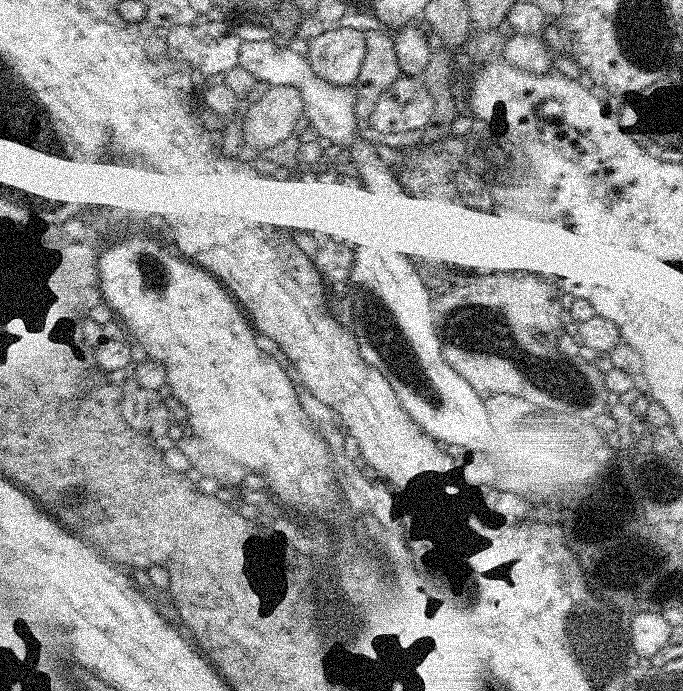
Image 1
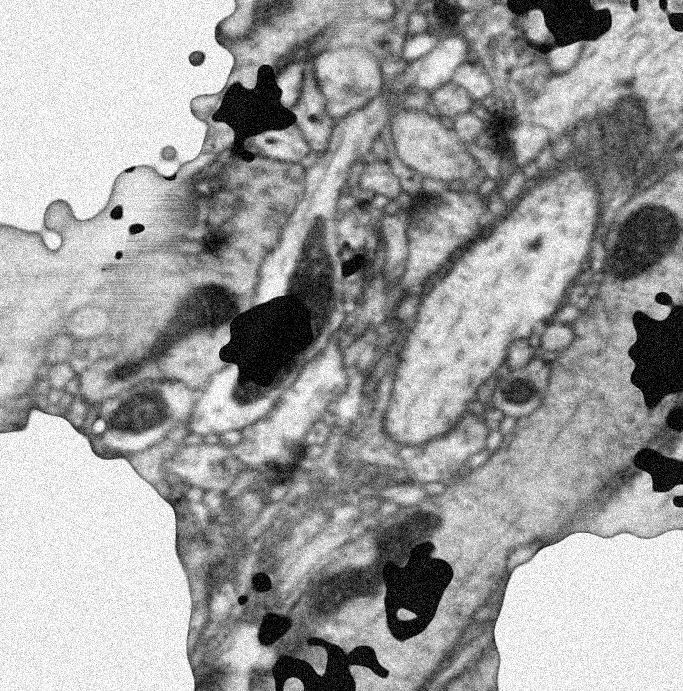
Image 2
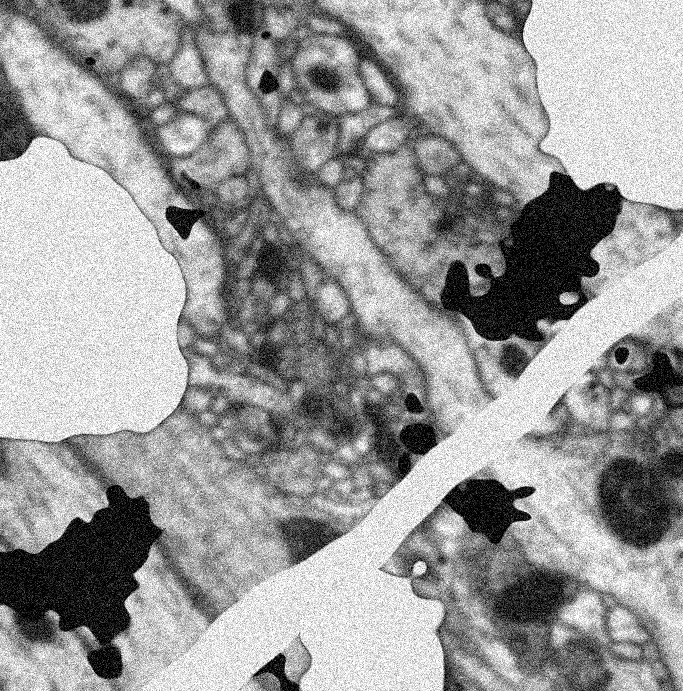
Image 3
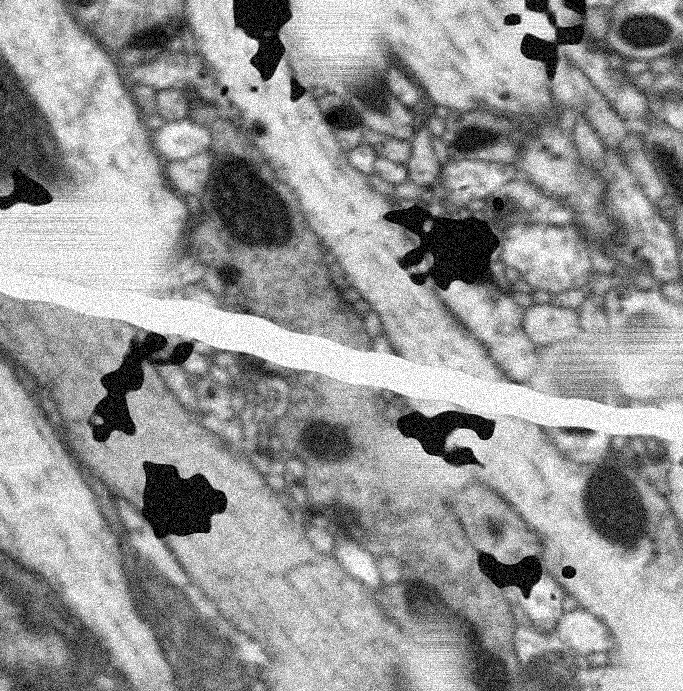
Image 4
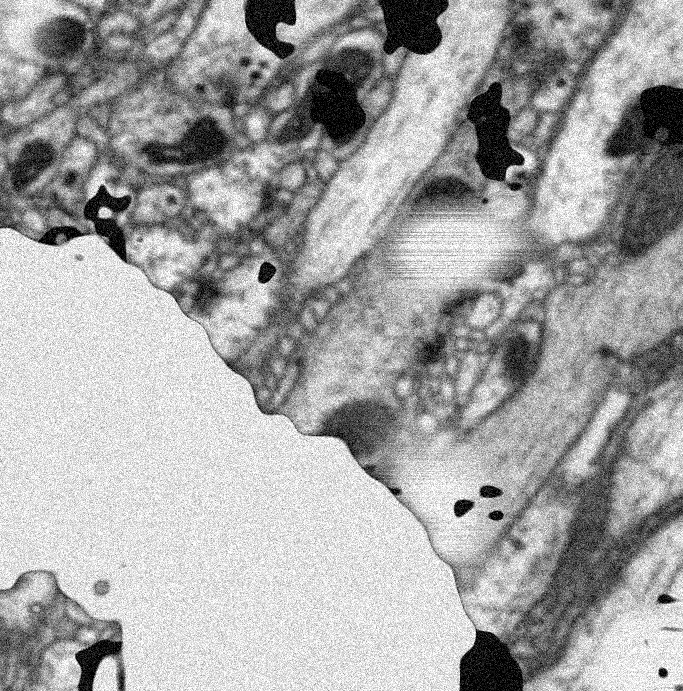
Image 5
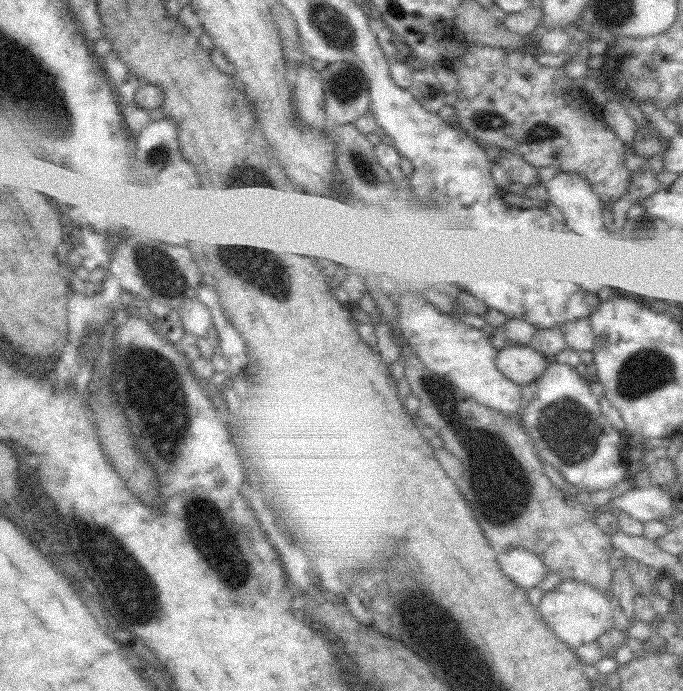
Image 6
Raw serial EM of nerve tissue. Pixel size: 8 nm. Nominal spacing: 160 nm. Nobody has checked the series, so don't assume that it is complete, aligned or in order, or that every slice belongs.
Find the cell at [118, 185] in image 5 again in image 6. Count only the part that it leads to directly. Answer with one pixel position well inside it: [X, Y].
[574, 196]

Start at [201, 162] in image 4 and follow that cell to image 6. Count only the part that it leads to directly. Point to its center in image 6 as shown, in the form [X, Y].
[179, 182]

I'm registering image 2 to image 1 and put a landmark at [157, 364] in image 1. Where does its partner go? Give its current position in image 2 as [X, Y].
[521, 344]

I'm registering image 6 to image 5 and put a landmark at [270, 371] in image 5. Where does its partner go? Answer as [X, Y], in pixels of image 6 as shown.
[409, 389]

